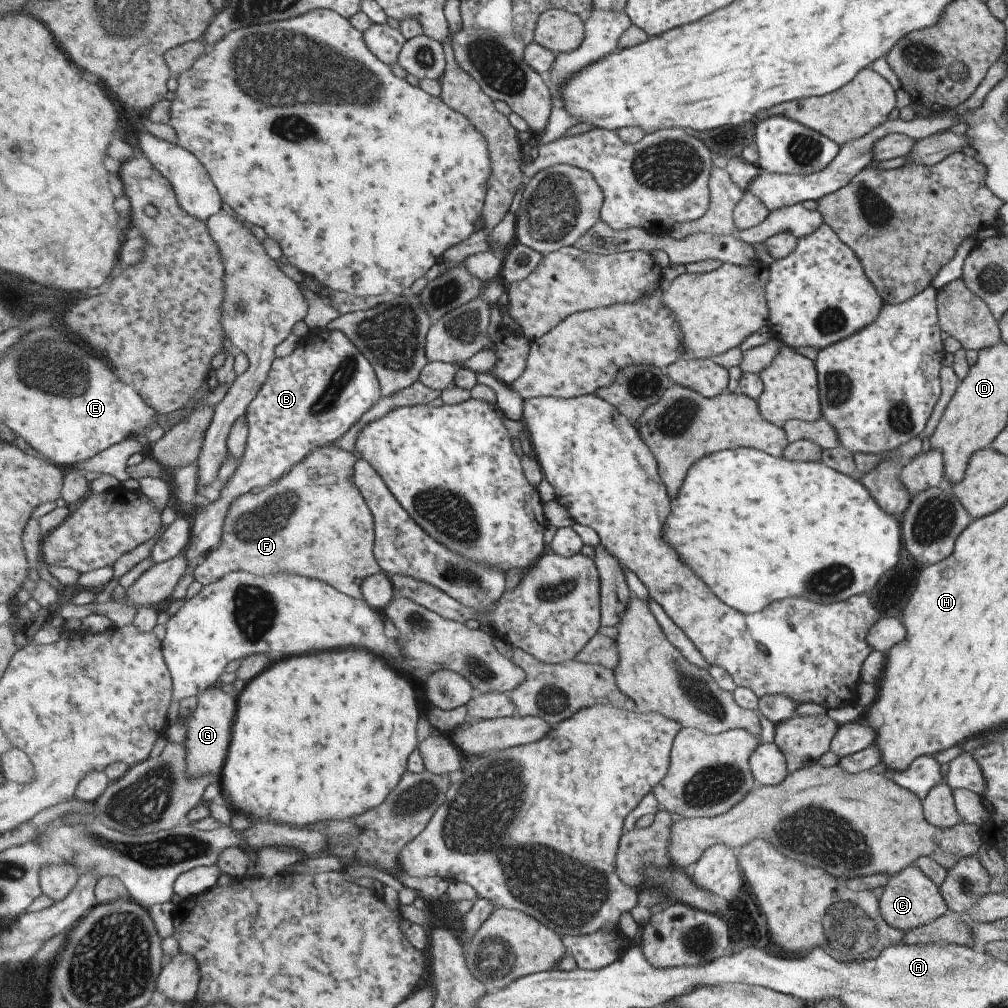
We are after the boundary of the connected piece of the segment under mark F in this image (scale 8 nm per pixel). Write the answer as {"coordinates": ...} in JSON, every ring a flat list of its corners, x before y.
{"coordinates":[[335,443,313,450,303,462,285,474,275,486,263,489,258,494,246,493,239,496,223,526,223,542,215,551,210,551,195,572,195,581,202,587,223,580,231,572,249,572,255,576,269,576,281,572,301,572,295,576,313,576,325,583,333,584,341,593,352,598,364,598,362,585,369,576,381,573,374,554,376,524,373,512,365,501,355,481,357,458,351,452,337,448]]}

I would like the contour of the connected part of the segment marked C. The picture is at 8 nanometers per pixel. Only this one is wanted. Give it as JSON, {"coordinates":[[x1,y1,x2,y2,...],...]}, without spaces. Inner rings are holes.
{"coordinates":[[913,865,906,867,901,872,889,877,889,881,883,886,883,892,878,902,879,916,890,928,903,932,909,931,929,924,949,912,937,887,917,867]]}

